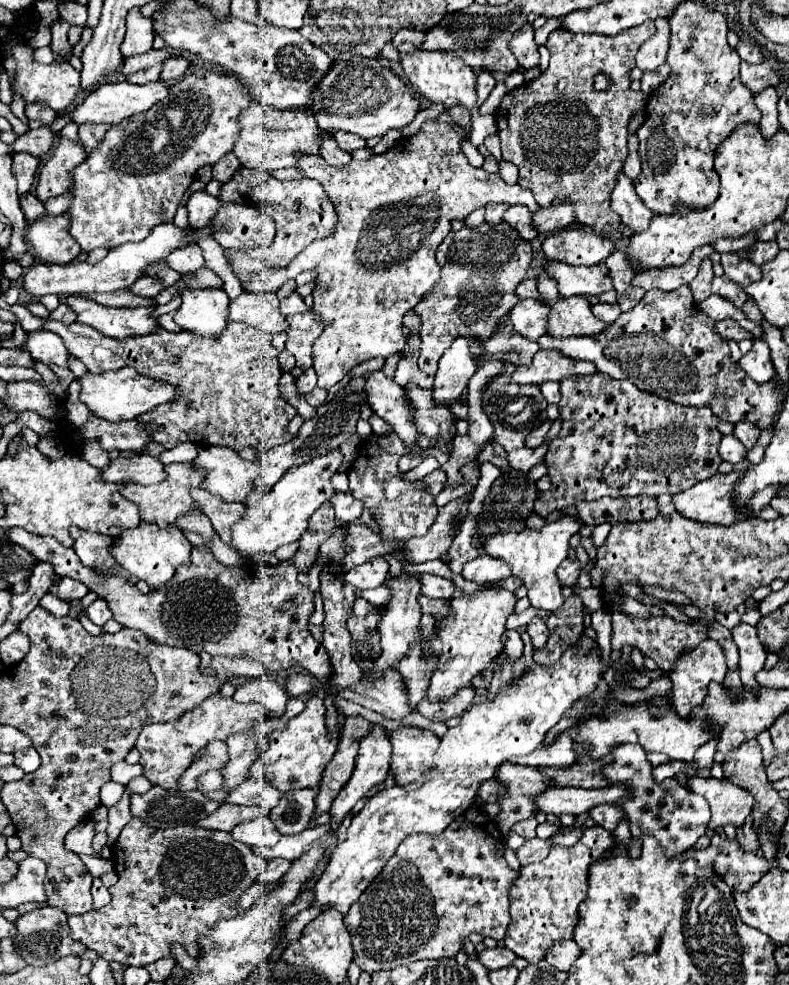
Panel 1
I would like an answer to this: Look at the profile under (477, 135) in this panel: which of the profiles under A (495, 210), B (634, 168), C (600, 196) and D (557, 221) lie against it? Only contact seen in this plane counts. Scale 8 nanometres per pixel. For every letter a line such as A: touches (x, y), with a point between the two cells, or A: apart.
A: apart
B: apart
C: touches (496, 123)
D: apart

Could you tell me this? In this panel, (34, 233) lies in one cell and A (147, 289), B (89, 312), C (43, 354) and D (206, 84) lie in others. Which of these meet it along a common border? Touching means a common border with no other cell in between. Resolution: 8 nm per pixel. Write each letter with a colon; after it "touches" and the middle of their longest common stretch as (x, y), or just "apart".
A: apart
B: apart
C: apart
D: touches (70, 232)

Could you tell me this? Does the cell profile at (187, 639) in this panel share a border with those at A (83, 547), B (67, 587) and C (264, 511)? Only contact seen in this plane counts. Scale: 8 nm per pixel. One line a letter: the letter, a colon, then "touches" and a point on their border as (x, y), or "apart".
A: touches (88, 566)
B: touches (78, 581)
C: touches (310, 518)

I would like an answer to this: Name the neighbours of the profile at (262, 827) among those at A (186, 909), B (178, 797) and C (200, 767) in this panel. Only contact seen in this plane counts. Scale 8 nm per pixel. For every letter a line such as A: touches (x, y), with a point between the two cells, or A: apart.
A: touches (238, 841)
B: apart
C: apart

